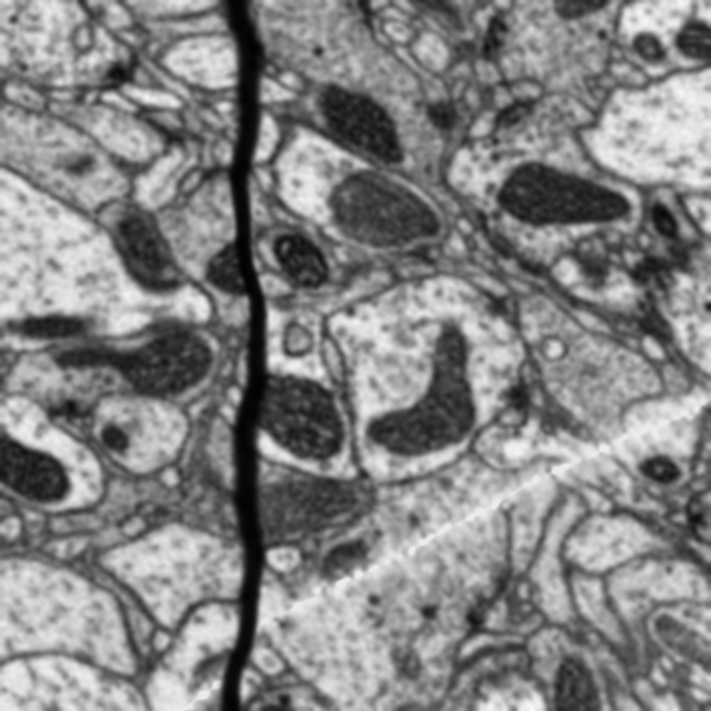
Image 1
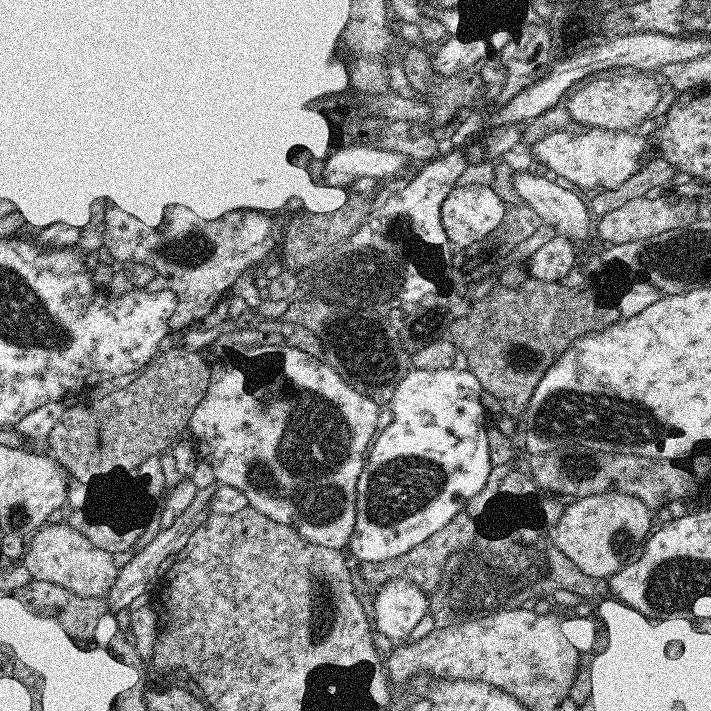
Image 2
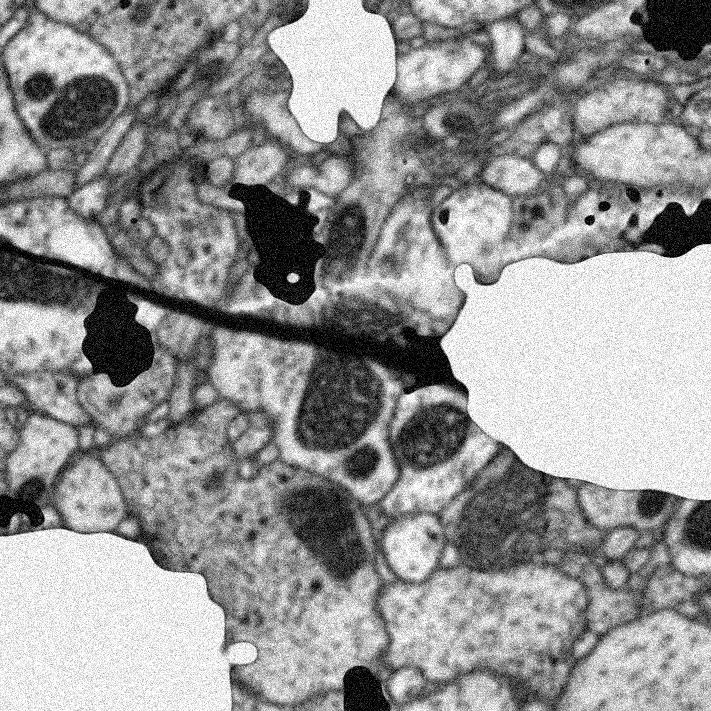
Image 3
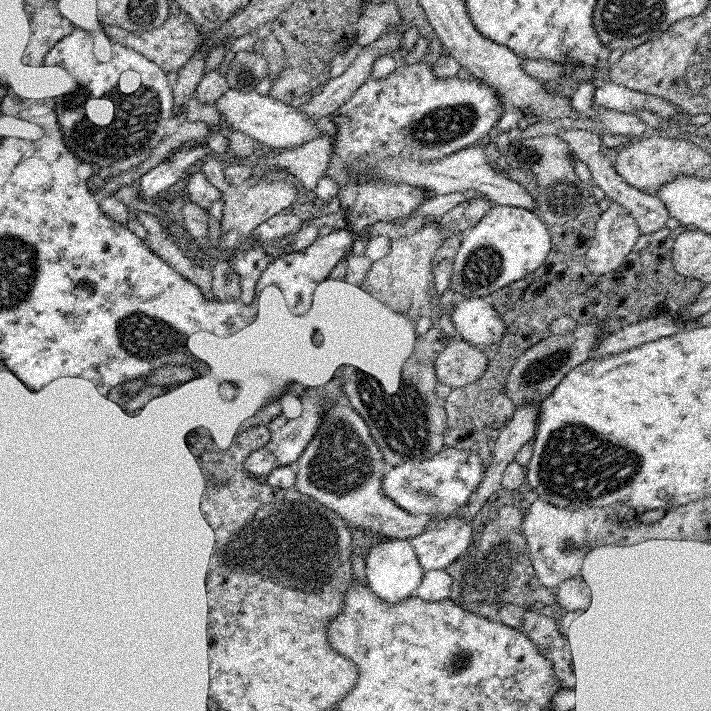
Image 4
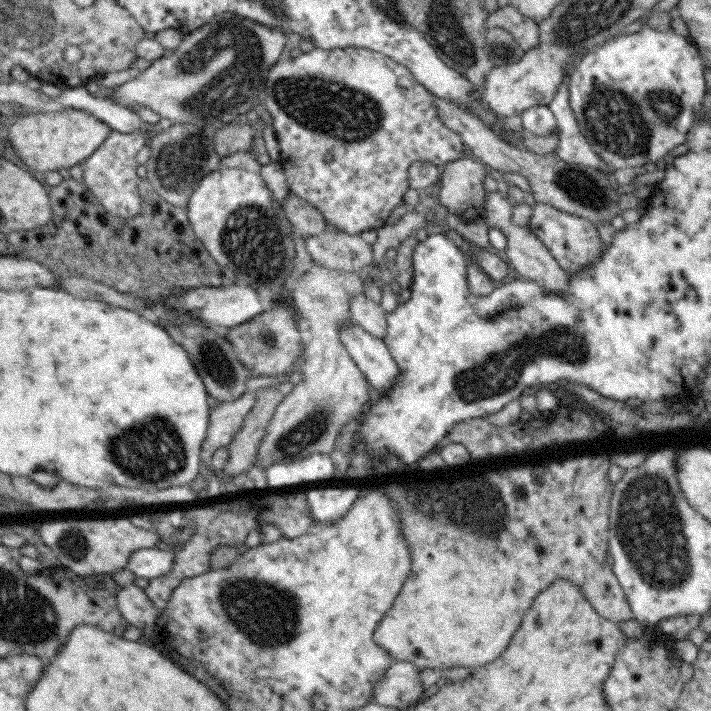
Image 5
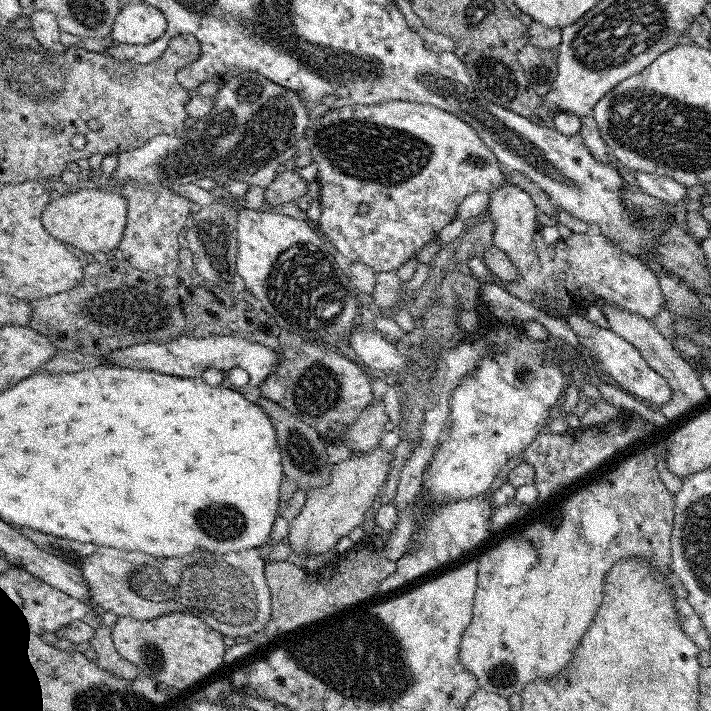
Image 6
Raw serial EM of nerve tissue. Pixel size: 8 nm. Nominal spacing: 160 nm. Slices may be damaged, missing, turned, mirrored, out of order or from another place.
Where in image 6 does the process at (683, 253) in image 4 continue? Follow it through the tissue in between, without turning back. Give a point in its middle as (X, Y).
(23, 260)

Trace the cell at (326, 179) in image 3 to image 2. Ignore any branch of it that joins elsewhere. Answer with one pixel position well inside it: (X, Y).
(345, 165)

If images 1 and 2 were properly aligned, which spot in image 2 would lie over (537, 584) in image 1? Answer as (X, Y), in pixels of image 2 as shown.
(143, 628)

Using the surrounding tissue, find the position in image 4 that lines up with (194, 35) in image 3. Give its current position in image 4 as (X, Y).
(237, 49)

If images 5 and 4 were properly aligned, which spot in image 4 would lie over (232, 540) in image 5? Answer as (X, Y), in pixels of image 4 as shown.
(478, 595)

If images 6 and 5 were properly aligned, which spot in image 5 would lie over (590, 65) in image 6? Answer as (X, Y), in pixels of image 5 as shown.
(562, 43)

